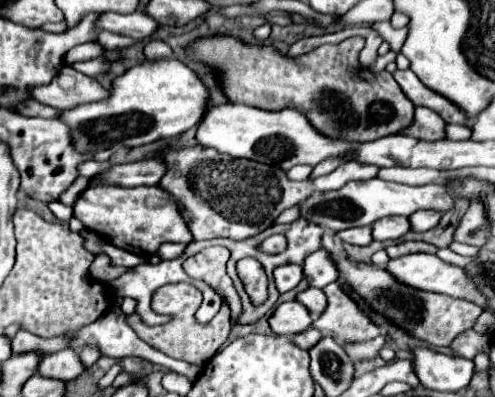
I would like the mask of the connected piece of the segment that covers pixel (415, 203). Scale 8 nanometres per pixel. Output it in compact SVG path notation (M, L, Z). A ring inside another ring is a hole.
M379 177L369 179L369 181L351 181L339 191L325 191L325 193L313 193L305 201L299 203L299 217L307 219L309 223L321 225L331 231L341 231L349 229L351 225L371 225L373 221L389 215L409 215L419 209L433 209L439 213L451 211L455 205L453 197L447 193L443 185L401 185L393 181L383 181ZM347 221L361 221L361 223L349 223Z

